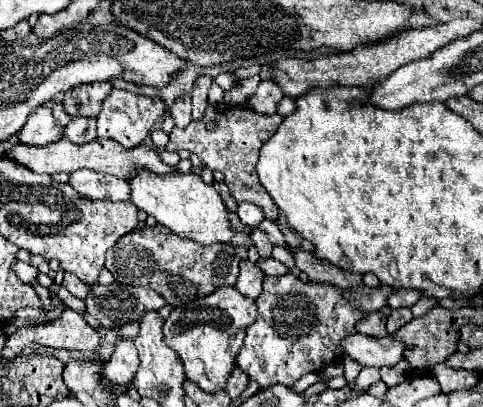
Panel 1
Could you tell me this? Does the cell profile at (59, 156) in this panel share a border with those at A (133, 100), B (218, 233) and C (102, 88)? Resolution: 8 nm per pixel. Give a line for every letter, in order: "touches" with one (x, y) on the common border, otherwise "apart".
A: touches (119, 142)
B: touches (153, 173)
C: apart

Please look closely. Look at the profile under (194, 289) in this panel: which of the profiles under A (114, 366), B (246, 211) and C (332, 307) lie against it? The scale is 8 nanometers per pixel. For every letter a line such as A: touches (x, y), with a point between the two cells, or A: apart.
A: apart
B: apart
C: touches (261, 288)

